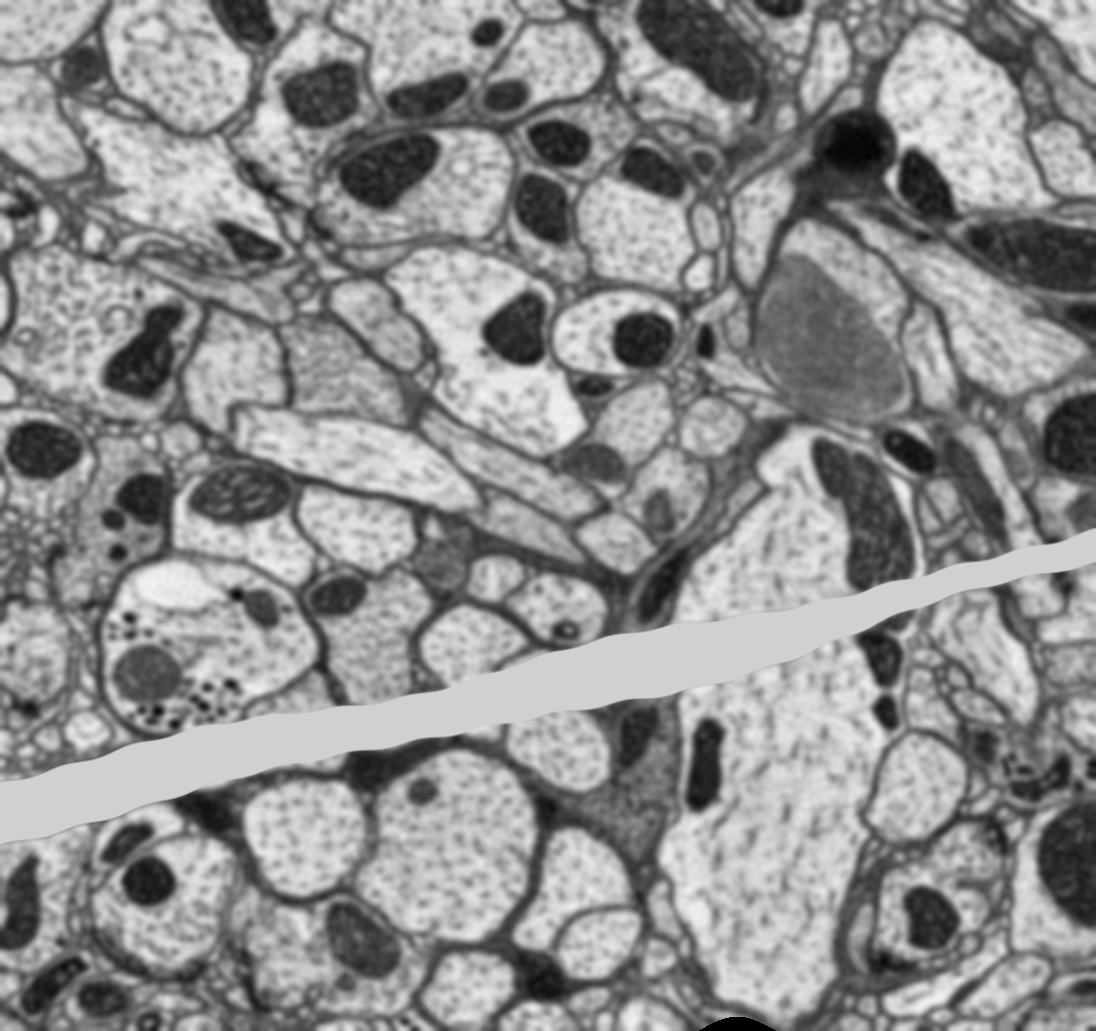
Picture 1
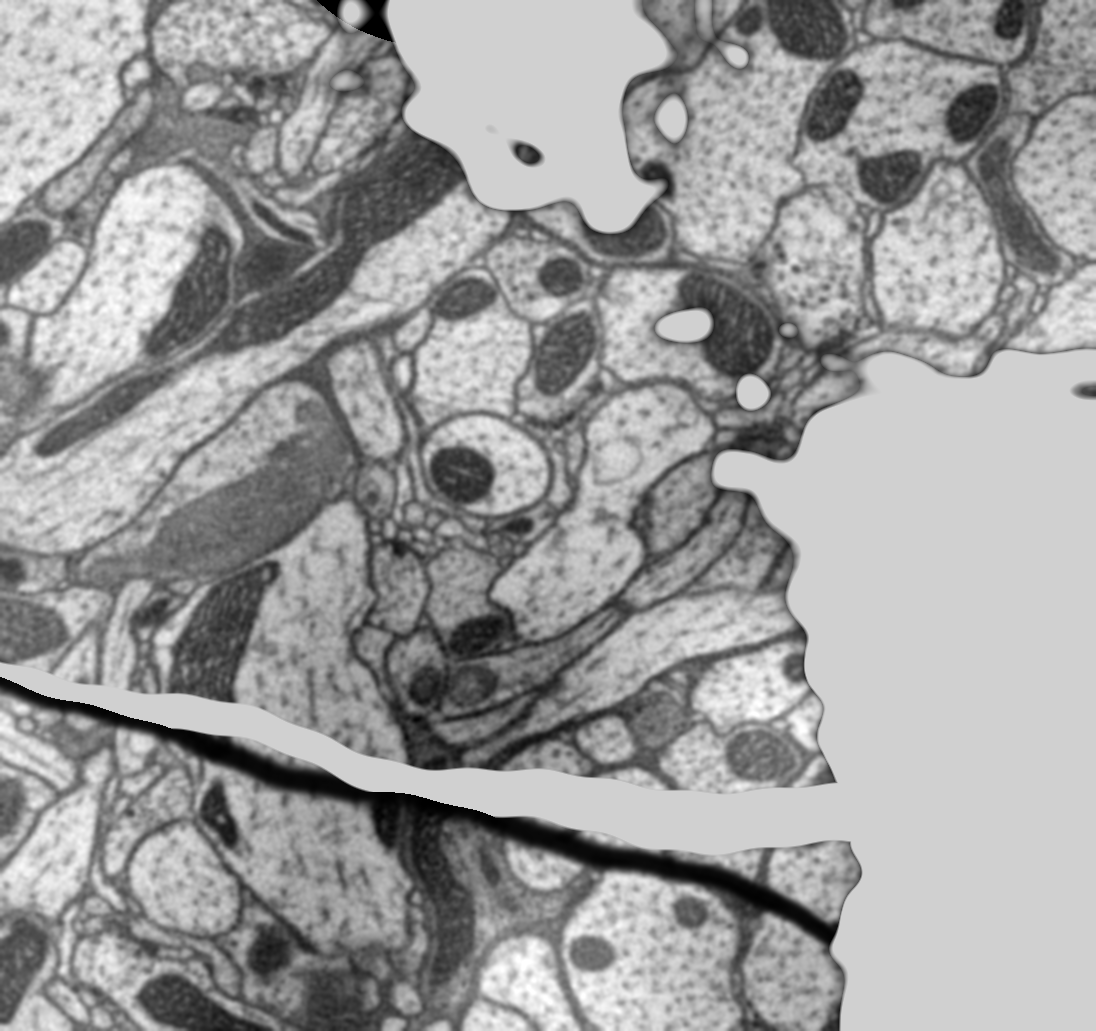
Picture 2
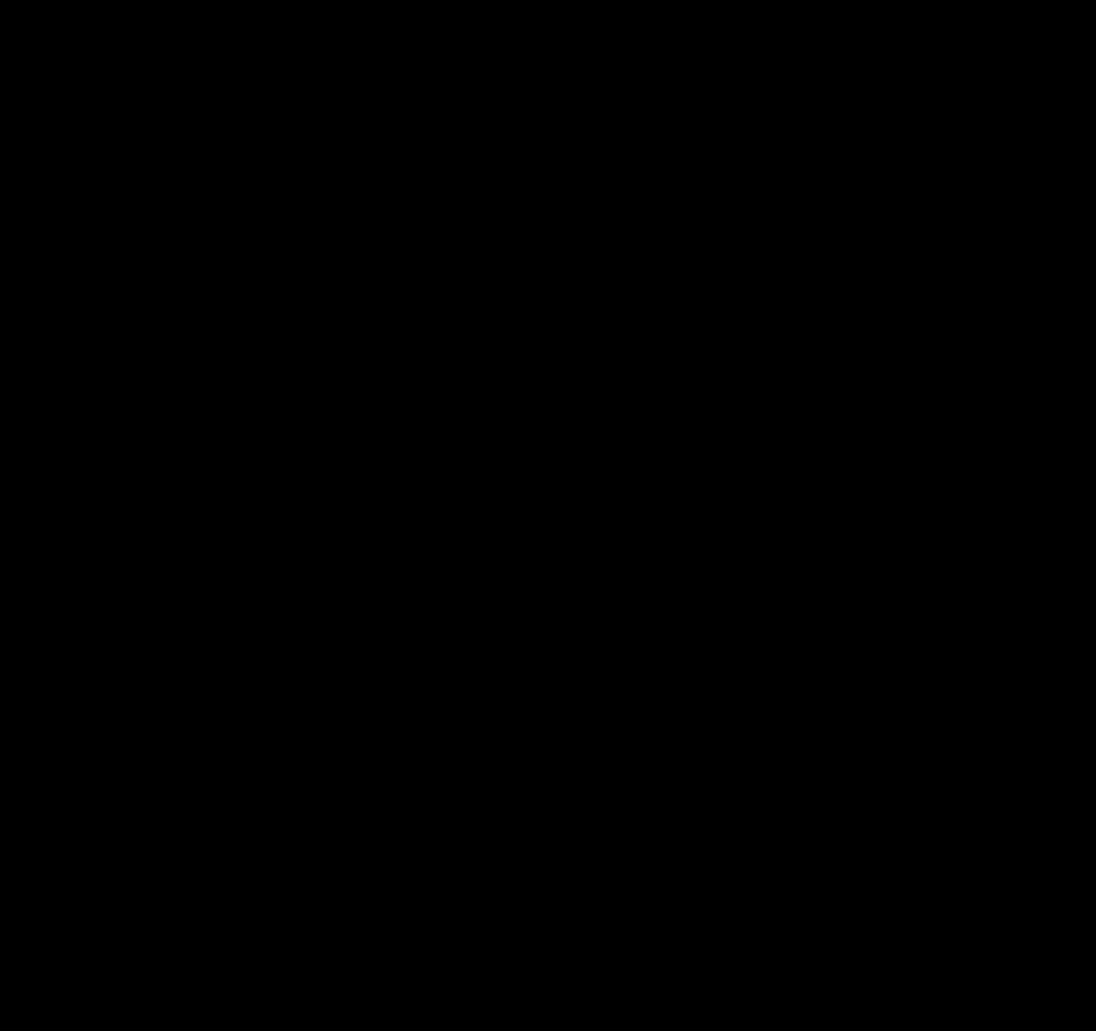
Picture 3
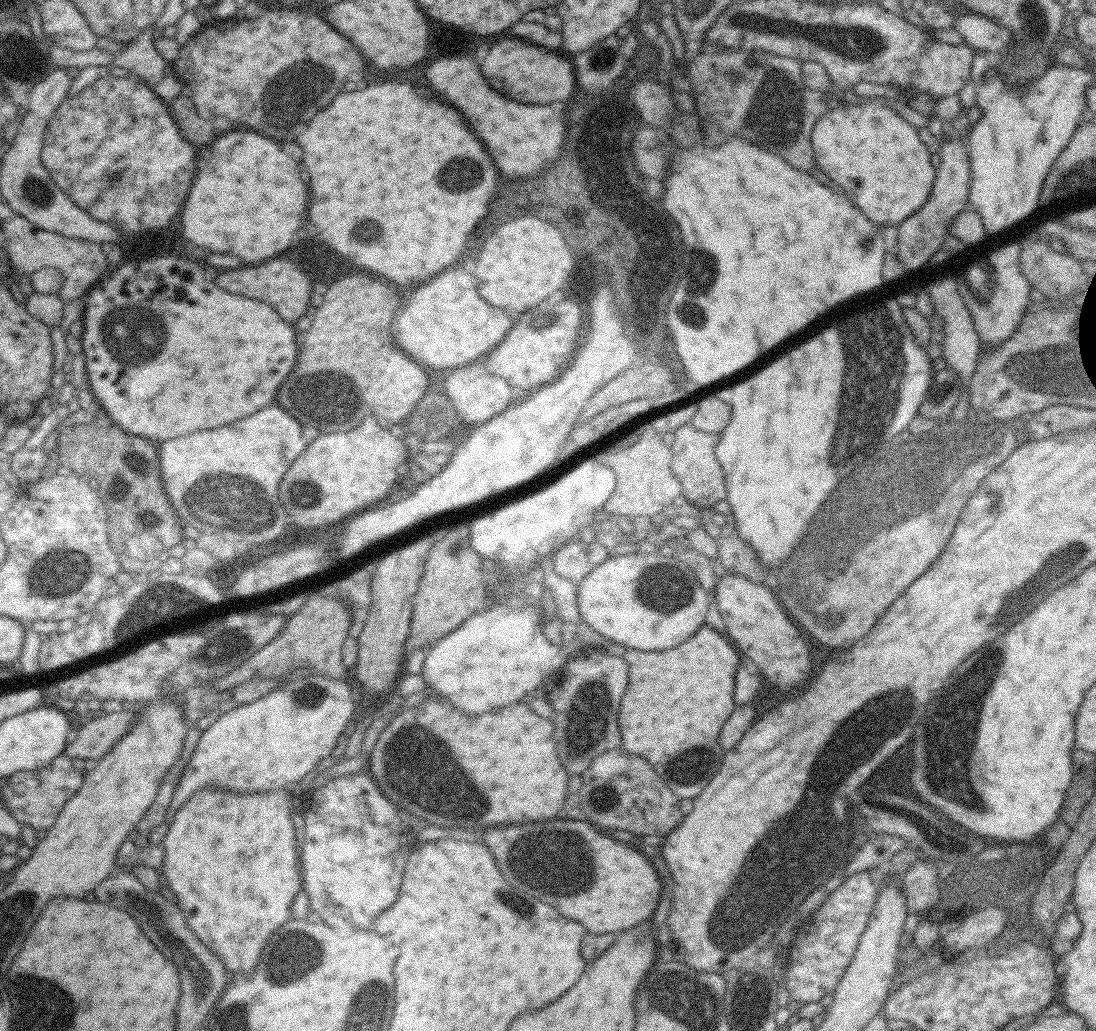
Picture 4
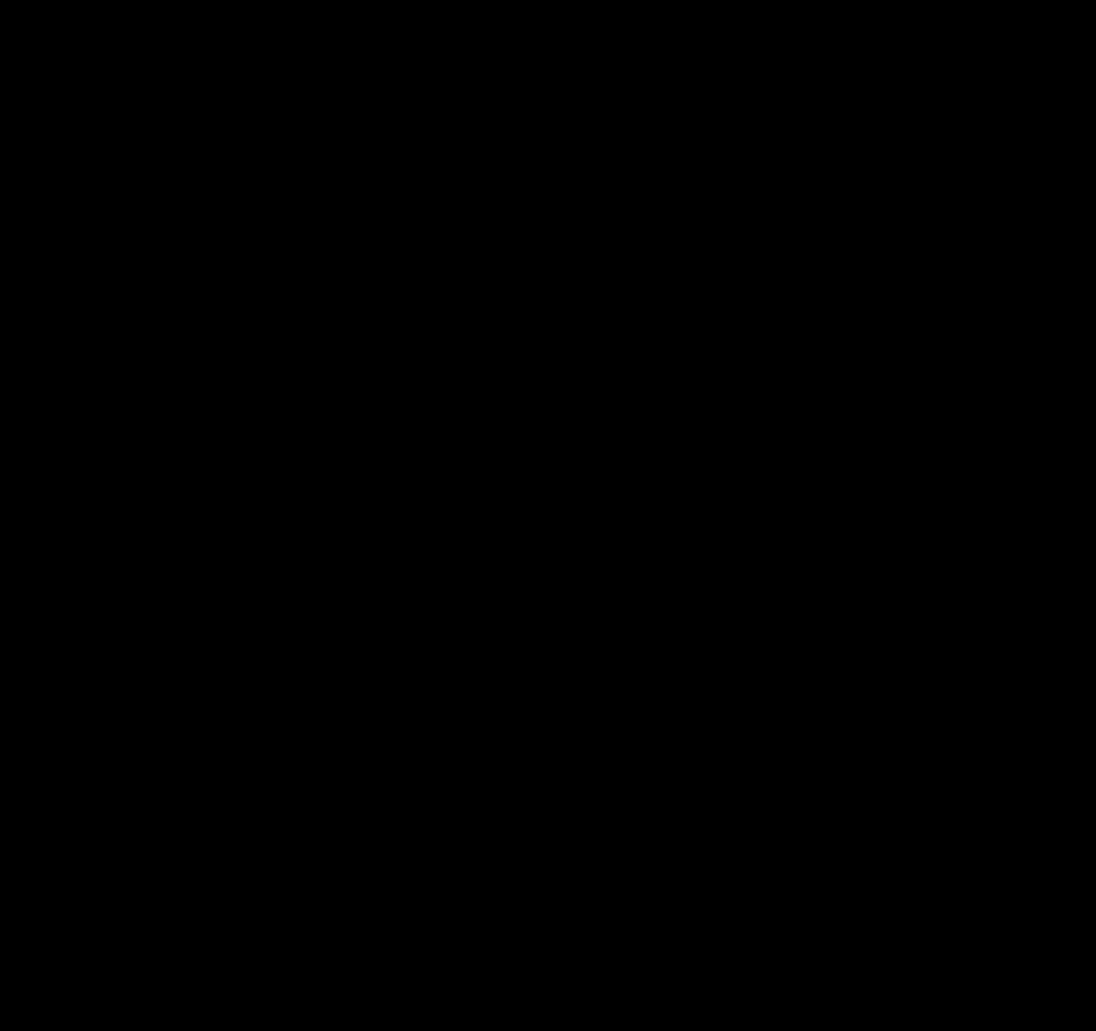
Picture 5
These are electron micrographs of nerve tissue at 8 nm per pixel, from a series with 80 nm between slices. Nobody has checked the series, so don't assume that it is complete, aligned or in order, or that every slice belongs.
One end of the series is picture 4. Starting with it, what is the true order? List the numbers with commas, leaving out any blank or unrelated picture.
4, 2, 1

